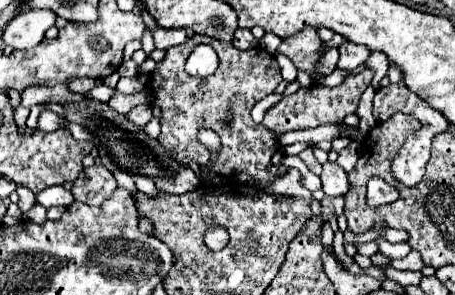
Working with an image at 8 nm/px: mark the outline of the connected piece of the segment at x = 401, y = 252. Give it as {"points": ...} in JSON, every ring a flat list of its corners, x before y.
{"points":[[382,238,376,240,376,244,380,246,380,254,384,254,384,256,406,256,412,250,410,244,390,244]]}

